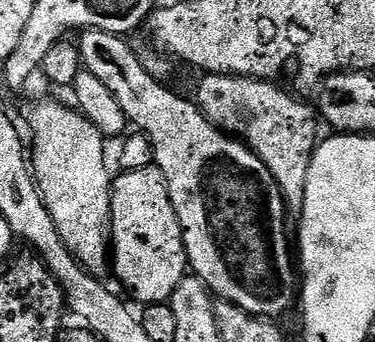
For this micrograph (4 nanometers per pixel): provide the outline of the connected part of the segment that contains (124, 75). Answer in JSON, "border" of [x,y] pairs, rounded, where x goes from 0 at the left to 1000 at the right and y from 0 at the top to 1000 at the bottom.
{"border":[[[232,88],[208,108],[211,173],[229,208],[245,211],[280,254],[301,263],[323,322],[333,322],[341,354],[384,398],[403,406],[413,442],[411,488],[435,500],[435,518],[483,661],[488,716],[499,734],[507,792],[528,807],[584,877],[643,895],[677,924],[747,930],[776,898],[789,898],[792,857],[803,830],[792,816],[792,772],[781,757],[781,713],[765,705],[765,629],[771,611],[755,585],[749,556],[717,509],[717,485],[685,462],[675,436],[645,409],[592,386],[531,322],[517,289],[496,292],[467,269],[453,269],[435,246],[421,246],[381,202],[360,152],[336,129],[325,102],[304,94]]]}

